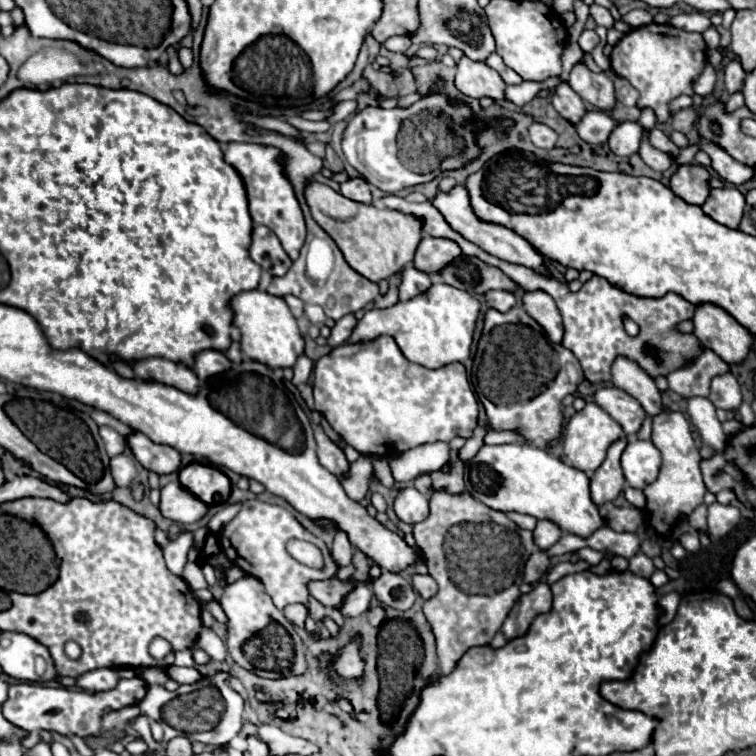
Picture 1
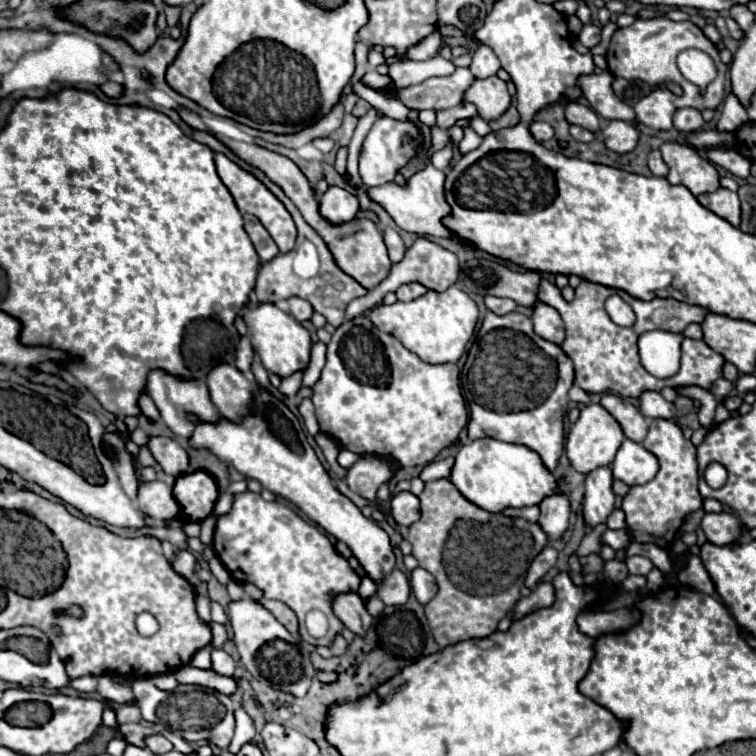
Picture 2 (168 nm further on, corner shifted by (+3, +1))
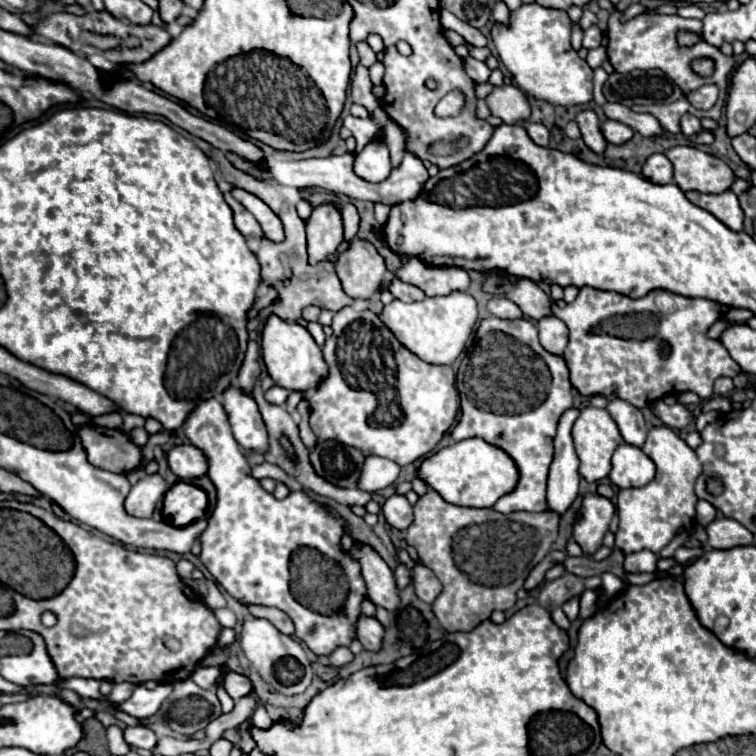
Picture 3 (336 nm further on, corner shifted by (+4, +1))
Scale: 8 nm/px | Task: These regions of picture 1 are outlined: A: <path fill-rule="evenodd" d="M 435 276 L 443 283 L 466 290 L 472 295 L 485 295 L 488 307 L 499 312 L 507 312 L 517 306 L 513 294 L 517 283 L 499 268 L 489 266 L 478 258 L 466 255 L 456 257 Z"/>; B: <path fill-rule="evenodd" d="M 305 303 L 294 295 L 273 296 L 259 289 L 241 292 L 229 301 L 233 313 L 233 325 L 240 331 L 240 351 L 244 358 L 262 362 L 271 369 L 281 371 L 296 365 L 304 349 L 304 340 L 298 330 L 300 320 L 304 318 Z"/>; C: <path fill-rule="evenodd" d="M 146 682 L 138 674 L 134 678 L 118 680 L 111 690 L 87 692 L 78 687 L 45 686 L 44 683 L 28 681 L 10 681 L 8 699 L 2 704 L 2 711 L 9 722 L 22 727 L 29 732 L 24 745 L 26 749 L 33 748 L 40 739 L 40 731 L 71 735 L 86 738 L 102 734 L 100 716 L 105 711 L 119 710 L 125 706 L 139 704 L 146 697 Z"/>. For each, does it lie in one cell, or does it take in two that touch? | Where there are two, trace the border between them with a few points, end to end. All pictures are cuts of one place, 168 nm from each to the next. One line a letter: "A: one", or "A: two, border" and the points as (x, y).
A: two, border (512, 293), (505, 289), (489, 289), (484, 294)
B: two, border (283, 297), (289, 311), (299, 320)
C: one

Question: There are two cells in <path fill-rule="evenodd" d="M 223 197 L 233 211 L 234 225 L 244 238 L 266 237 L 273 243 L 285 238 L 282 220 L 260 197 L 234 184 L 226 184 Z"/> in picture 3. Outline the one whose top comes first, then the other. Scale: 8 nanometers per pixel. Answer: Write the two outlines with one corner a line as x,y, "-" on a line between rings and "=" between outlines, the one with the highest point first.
226,184
225,189
247,211
254,215
254,218
256,218
256,221
258,221
258,224
262,228
262,232
264,232
265,237
269,241
273,243
282,242
283,238
285,238
282,220
280,220
280,217
276,215
276,212
272,208
264,203
260,197
256,197
252,193
236,187
234,184
=
224,189
223,197
226,203
232,208
236,229
238,229
244,238
255,237
256,239
260,239
265,236
254,215
247,211
239,201
236,201
226,189

